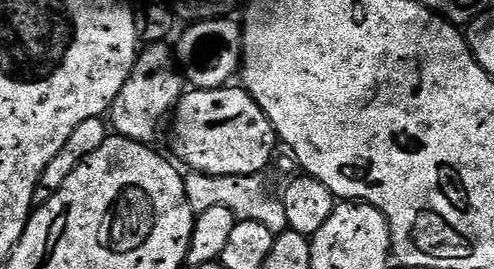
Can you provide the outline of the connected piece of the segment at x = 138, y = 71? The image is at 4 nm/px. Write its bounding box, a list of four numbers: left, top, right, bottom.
[111,43,187,145]

